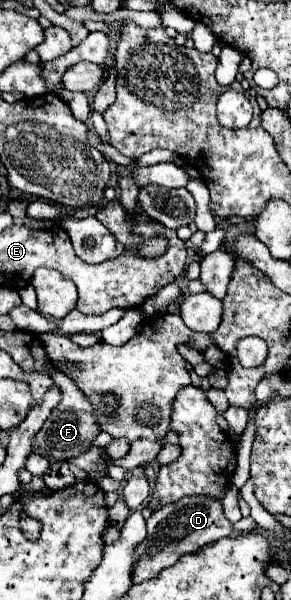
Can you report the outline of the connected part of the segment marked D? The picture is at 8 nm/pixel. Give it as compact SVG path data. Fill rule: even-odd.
M185 496L179 502L167 504L147 520L147 538L137 546L137 562L133 566L133 584L157 578L163 568L173 566L183 554L197 552L209 542L221 540L237 532L235 524L223 516L220 500L207 496Z

